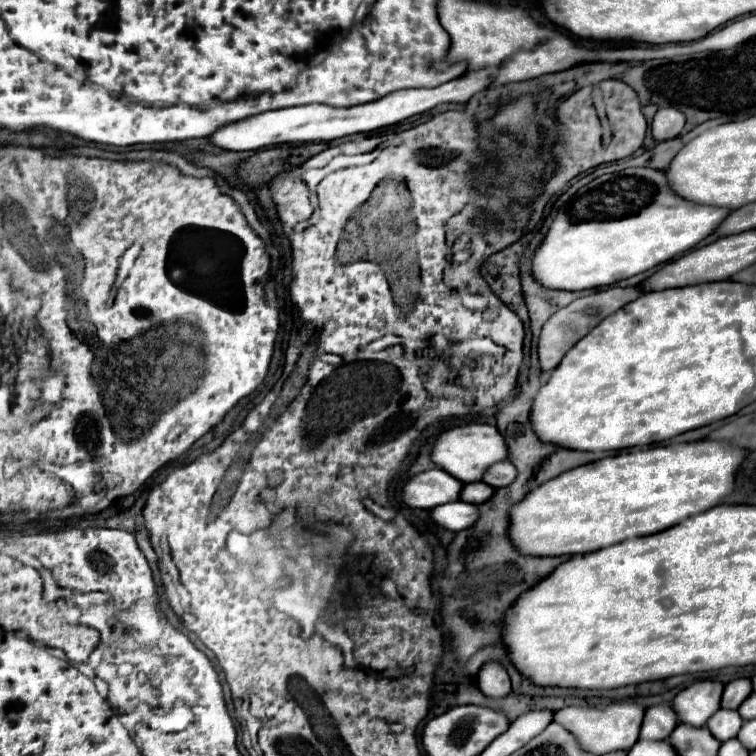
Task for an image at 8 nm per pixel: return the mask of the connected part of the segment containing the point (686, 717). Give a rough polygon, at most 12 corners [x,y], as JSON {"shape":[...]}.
{"shape":[[701,680],[671,702],[677,722],[705,726],[719,710],[723,684]]}

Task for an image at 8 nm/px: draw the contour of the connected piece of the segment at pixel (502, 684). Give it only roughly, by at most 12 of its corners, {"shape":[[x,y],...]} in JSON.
{"shape":[[499,664],[479,672],[479,690],[489,698],[511,692],[507,672]]}

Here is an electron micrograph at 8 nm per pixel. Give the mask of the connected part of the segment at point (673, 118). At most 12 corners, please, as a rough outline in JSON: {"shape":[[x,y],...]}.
{"shape":[[675,106],[657,110],[651,122],[655,142],[681,134],[685,116]]}

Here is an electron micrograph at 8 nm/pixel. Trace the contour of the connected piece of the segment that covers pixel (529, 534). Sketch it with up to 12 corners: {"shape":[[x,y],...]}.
{"shape":[[747,452],[577,466],[511,506],[523,556],[595,552],[717,506]]}

